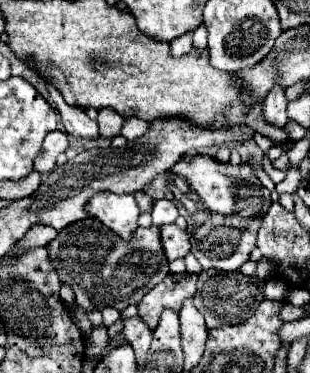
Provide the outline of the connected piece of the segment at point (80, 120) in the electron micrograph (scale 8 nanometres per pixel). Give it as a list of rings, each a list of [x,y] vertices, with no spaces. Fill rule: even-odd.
[[[44,80],[44,82],[46,82],[46,86],[48,86],[48,92],[50,92],[50,96],[52,96],[52,100],[54,100],[60,116],[62,116],[64,130],[66,130],[70,136],[76,136],[76,138],[86,138],[86,140],[100,138],[96,120],[90,120],[82,108],[76,108],[76,106],[66,104],[64,98],[60,96],[60,92],[58,92],[48,80]]]

